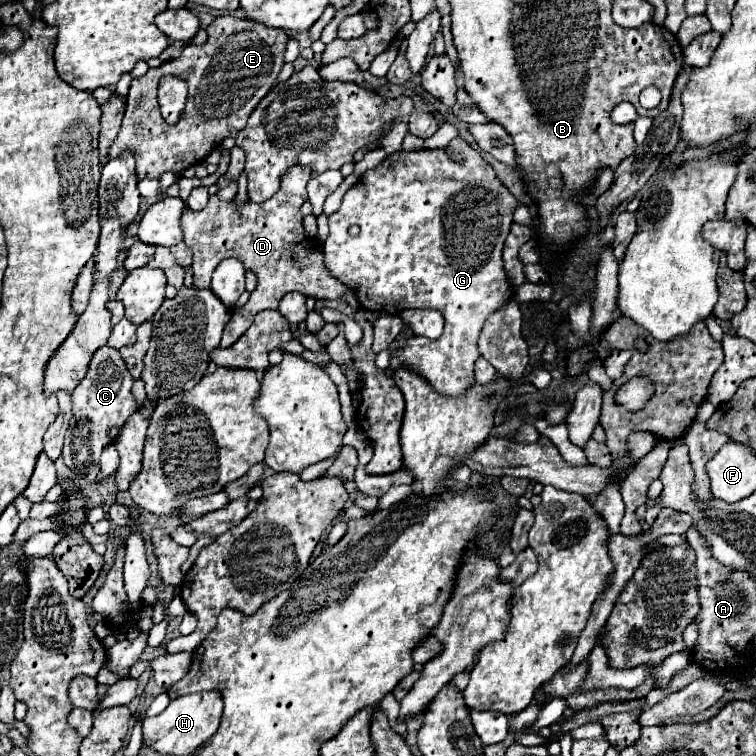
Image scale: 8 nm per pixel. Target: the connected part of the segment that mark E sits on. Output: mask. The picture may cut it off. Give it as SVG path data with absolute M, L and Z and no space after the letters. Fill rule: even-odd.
M232 15L216 17L206 31L210 37L204 45L190 43L178 59L166 61L158 69L150 69L144 77L132 81L122 129L112 143L110 157L118 157L126 149L134 151L138 179L160 177L166 171L182 173L198 165L212 149L220 147L226 137L236 137L238 131L244 129L250 113L276 83L288 43L284 31ZM164 75L186 79L190 89L186 109L176 125L168 125L162 119L156 101L158 81Z

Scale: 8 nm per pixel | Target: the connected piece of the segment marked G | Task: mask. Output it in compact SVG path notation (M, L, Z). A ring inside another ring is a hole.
M454 137L448 147L460 151L464 161L452 161L446 149L396 151L378 167L366 171L358 183L348 189L340 209L328 217L330 235L324 241L324 265L332 277L356 293L360 305L368 311L394 315L408 307L438 309L446 319L442 337L430 341L426 337L413 336L408 339L408 345L398 351L394 351L392 345L390 367L410 367L426 377L438 393L456 397L466 393L466 389L474 383L474 361L480 357L476 341L484 325L484 317L494 313L512 297L512 287L502 265L502 247L518 201L500 183L494 169L482 159L482 155L464 139ZM352 225L360 227L360 233L354 237L348 233Z

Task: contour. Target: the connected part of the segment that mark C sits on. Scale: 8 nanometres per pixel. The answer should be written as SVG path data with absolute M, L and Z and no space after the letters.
M104 345L92 357L92 365L88 369L88 377L74 389L74 423L70 425L64 441L64 463L72 469L76 477L86 479L86 483L96 483L100 475L100 453L106 445L114 443L126 419L136 411L132 389L132 375L124 369L124 361L120 361L118 349Z

